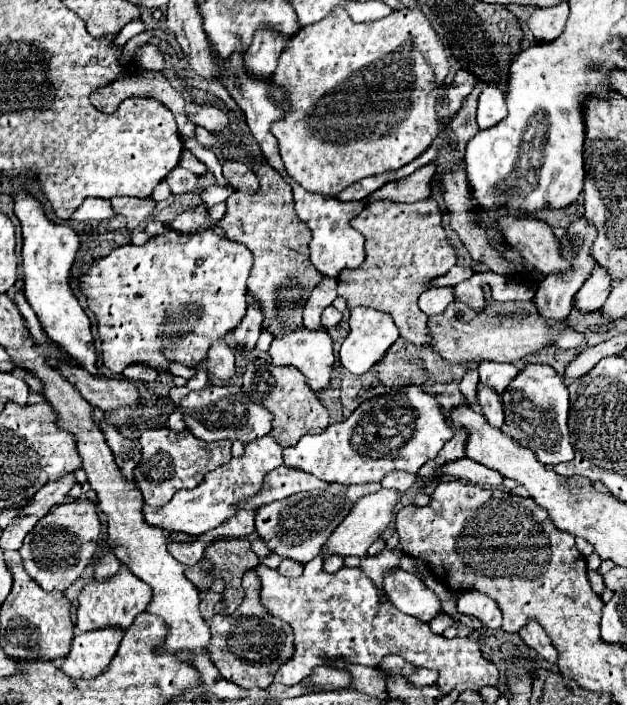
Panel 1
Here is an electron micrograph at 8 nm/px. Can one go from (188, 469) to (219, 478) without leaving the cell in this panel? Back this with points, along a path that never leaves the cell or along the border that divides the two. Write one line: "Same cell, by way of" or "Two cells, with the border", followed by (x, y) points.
Two cells, with the border (145, 504), (156, 507), (165, 505), (180, 489), (193, 489), (197, 487), (201, 484), (206, 473), (217, 469), (220, 465), (226, 464), (233, 457)

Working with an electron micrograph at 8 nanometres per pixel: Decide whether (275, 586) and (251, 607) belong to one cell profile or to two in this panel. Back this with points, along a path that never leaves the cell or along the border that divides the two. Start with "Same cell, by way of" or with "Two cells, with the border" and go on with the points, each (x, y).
Two cells, with the border (254, 570), (261, 583), (260, 601), (264, 609), (272, 617), (281, 619), (288, 623), (288, 625), (291, 625), (294, 643)

